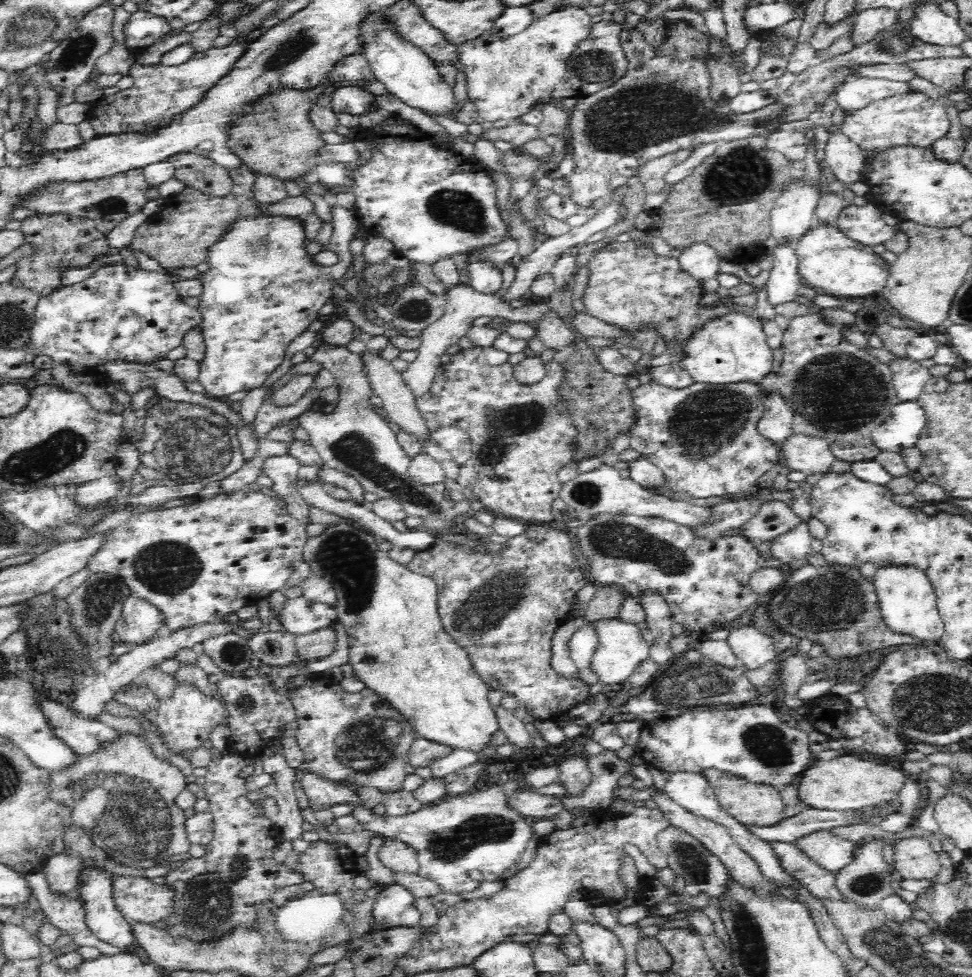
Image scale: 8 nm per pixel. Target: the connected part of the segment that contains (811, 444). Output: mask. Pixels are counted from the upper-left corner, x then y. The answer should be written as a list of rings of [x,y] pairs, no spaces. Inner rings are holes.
[[[793,433],[780,448],[788,468],[806,476],[828,474],[837,459],[826,440],[804,434]]]

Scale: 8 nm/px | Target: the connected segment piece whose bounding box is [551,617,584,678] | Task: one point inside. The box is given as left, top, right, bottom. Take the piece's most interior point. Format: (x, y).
(560, 644)

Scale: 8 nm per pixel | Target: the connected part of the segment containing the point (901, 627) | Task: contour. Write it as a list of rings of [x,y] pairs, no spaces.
[[[892,561],[877,568],[874,584],[886,625],[896,632],[910,633],[920,643],[938,642],[945,631],[945,624],[936,604],[936,590],[926,571],[918,568],[918,565],[902,565]]]

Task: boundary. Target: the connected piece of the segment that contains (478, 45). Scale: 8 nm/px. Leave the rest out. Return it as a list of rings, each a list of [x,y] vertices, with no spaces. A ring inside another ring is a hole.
[[[568,3],[557,11],[539,16],[523,32],[502,36],[489,31],[457,45],[455,58],[464,68],[467,96],[476,106],[480,121],[508,120],[514,122],[520,116],[528,114],[532,106],[536,106],[540,100],[552,97],[554,88],[565,75],[568,59],[592,31],[592,16],[583,7]]]

